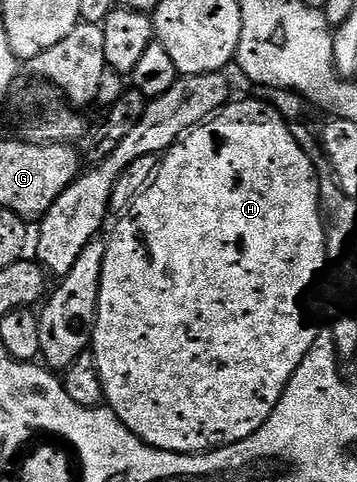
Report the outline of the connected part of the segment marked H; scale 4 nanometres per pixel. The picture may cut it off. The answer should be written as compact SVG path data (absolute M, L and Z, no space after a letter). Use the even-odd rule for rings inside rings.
M244 98L241 102L230 103L229 106L227 103L227 106L221 109L219 115L211 119L210 124L197 126L194 132L187 135L186 140L181 141L179 145L171 146L160 158L158 176L154 180L154 184L150 184L150 188L142 196L138 196L138 200L134 200L134 204L129 210L125 210L123 214L119 215L117 222L120 223L113 228L112 235L107 235L106 238L108 247L106 248L106 260L102 264L102 276L100 277L100 307L96 313L96 326L92 330L92 345L90 347L90 354L94 359L94 368L100 373L100 383L104 389L104 402L107 409L113 410L122 420L122 424L126 424L126 428L138 435L147 446L153 446L155 450L169 450L175 454L207 454L209 450L220 450L224 446L254 436L254 432L258 432L258 428L262 428L262 424L266 424L266 420L274 412L278 400L282 400L294 372L298 372L298 364L302 364L306 352L310 352L318 333L315 318L316 306L312 301L315 298L317 301L318 290L316 294L316 285L319 284L320 277L324 274L324 266L327 267L329 261L326 244L324 243L324 233L322 232L322 220L320 219L320 184L316 167L308 159L306 152L302 152L302 148L294 140L290 128L282 120L282 116L278 116L278 112L272 109L267 101L259 102L256 98Z

